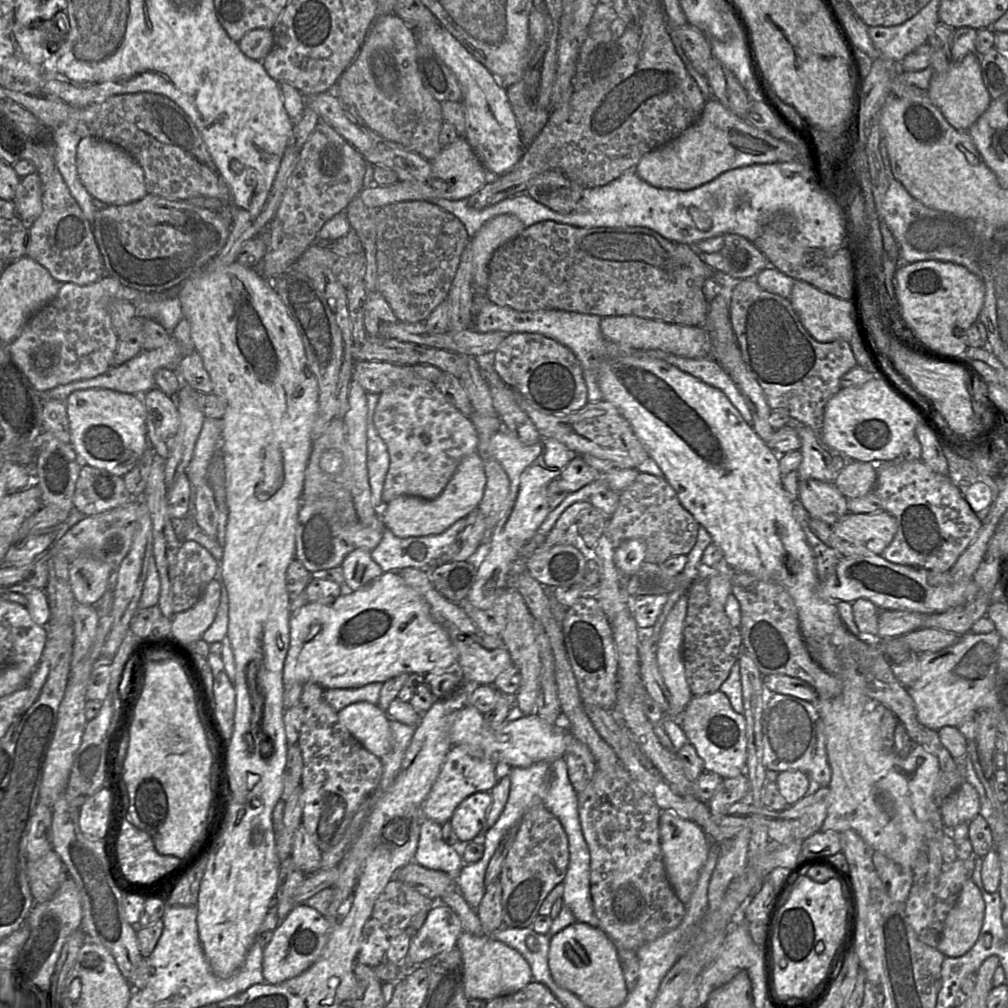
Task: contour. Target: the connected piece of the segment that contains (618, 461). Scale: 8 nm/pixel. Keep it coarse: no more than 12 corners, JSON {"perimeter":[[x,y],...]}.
{"perimeter":[[607,401],[563,416],[520,408],[539,436],[575,454],[636,469],[649,458]]}

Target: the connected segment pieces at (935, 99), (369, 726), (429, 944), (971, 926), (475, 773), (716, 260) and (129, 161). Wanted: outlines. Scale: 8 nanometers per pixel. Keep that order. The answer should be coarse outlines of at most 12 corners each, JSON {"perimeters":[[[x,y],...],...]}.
{"perimeters":[[[980,56],[934,73],[927,89],[967,132],[991,103]],[[357,702],[338,711],[350,734],[379,759],[392,749],[389,717]],[[435,902],[410,939],[403,968],[451,950],[458,915]],[[967,881],[937,949],[961,957],[977,942],[985,903]],[[449,750],[422,805],[443,825],[464,799],[495,786],[495,762]],[[725,234],[692,245],[715,271],[754,279],[770,266],[753,242]],[[87,136],[78,176],[99,206],[147,193],[145,175],[125,150]]]}

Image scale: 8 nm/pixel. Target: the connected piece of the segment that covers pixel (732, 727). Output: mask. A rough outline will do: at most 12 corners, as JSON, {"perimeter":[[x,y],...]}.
{"perimeter":[[721,691],[678,720],[704,770],[746,771],[746,720]]}

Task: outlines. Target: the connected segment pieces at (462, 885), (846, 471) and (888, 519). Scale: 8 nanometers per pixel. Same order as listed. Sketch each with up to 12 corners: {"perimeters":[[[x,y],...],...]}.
{"perimeters":[[[487,843],[483,857],[464,863],[458,891],[473,909],[484,897],[485,874],[491,860]],[[848,461],[834,483],[847,499],[874,490],[875,465]],[[887,511],[848,513],[831,526],[841,556],[882,552],[897,532]]]}

